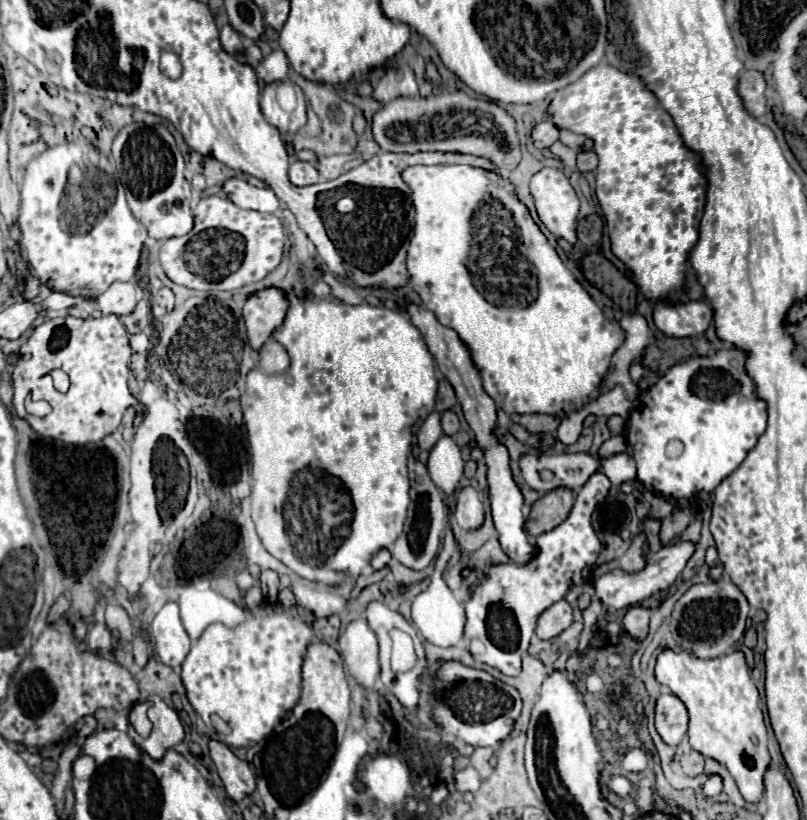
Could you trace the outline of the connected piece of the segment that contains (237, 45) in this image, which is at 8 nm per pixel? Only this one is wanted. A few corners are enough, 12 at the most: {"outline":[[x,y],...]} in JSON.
{"outline":[[224,25],[219,31],[226,53],[244,53],[240,35]]}

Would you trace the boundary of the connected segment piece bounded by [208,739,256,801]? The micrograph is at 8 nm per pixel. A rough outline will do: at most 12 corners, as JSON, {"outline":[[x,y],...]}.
{"outline":[[210,739],[210,757],[226,795],[240,801],[256,789],[248,761]]}

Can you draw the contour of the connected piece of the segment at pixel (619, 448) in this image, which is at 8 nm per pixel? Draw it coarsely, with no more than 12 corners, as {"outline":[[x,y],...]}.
{"outline":[[622,435],[610,437],[598,449],[598,459],[626,451]]}

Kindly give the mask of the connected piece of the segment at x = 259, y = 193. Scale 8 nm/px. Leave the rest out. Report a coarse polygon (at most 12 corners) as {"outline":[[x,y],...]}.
{"outline":[[238,177],[222,183],[222,193],[242,209],[276,213],[272,189]]}

